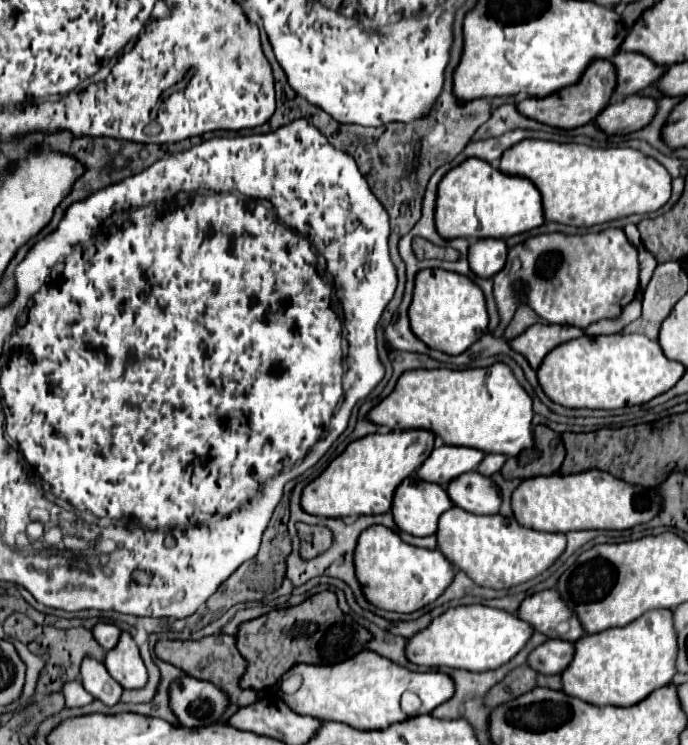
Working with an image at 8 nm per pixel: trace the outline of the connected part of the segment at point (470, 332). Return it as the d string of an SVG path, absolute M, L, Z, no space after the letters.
M422 269L416 273L408 317L410 329L422 343L448 355L464 353L488 329L486 301L480 287L476 287L468 277L444 269Z

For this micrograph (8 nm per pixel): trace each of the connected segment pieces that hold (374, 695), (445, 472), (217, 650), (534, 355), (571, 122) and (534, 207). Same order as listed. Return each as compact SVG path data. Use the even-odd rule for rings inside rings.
M372 651L358 653L350 661L338 665L296 665L290 673L302 677L302 685L292 695L282 695L286 705L296 713L306 713L318 717L320 721L338 721L354 729L386 729L392 723L404 721L406 715L400 709L400 697L404 691L412 691L420 697L420 707L416 713L430 713L440 703L448 701L454 693L454 683L448 675L438 671L416 673L400 667Z
M440 445L440 447L434 447L434 453L430 453L430 459L426 459L416 469L416 475L422 481L430 481L446 487L454 477L474 471L476 465L482 461L482 457L484 453L472 447Z
M210 635L210 637L202 637L198 641L168 641L168 639L160 639L154 647L154 653L158 659L172 663L174 667L182 669L186 675L202 679L202 681L210 681L214 685L218 685L218 689L222 689L228 697L230 703L242 707L242 705L250 705L254 701L260 699L258 691L252 689L240 689L238 681L242 677L242 673L246 671L246 661L242 661L242 655L238 653L236 645L234 645L234 637L230 635Z
M536 323L530 325L522 335L516 339L508 339L508 345L526 357L532 369L538 369L542 359L560 343L566 343L570 339L582 337L584 331L572 325L544 325Z
M598 59L592 61L590 65L580 77L578 83L560 89L558 93L552 93L548 97L542 99L524 99L518 103L518 113L526 113L526 117L550 125L550 127L558 127L558 129L574 129L580 125L590 123L610 101L610 95L614 91L614 83L616 83L616 73L614 67L607 59Z
M466 159L452 167L438 183L436 229L444 239L508 239L544 223L542 197L532 181L510 177L482 159Z

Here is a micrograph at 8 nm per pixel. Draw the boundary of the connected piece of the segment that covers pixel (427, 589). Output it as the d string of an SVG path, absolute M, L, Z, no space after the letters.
M372 525L362 531L354 549L354 569L368 603L378 609L412 613L438 599L454 579L454 567L438 549L420 549L404 543L384 525Z

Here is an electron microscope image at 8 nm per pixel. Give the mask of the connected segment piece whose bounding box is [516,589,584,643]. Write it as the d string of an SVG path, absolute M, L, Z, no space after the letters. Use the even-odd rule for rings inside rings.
M554 589L526 597L520 603L516 617L522 617L522 621L534 625L534 631L552 639L566 639L574 643L584 635L580 621Z

